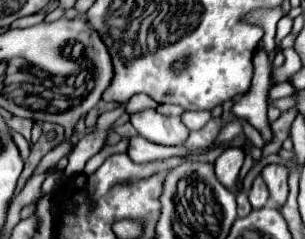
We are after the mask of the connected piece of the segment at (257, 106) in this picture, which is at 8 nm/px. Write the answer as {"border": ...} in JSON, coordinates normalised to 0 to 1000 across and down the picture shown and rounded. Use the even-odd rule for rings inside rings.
{"border":[[[859,201],[859,209],[839,209],[839,226],[833,226],[833,335],[826,335],[826,360],[820,360],[813,393],[793,418],[761,435],[754,477],[767,494],[813,494],[813,510],[833,536],[846,536],[872,586],[892,577],[885,519],[872,502],[879,368],[885,368],[885,268],[879,268],[879,234]]]}

